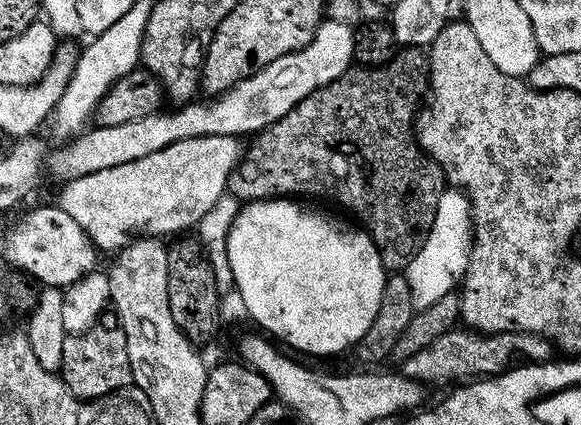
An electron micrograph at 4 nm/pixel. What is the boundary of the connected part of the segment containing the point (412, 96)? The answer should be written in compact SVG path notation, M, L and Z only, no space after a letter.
M406 46L404 49L398 50L390 63L385 63L382 67L363 67L360 65L350 66L349 70L343 74L343 83L337 79L337 87L335 89L327 89L324 91L321 87L315 92L315 101L309 103L309 107L300 107L299 111L295 109L295 117L291 117L285 121L285 125L279 125L279 121L275 121L271 125L267 125L261 131L256 132L252 136L250 147L244 148L241 156L241 162L229 175L228 194L233 195L240 201L245 203L253 203L256 199L279 199L282 197L301 197L297 195L310 195L313 199L330 199L333 203L338 203L345 211L350 211L356 222L360 224L364 230L369 232L373 243L377 246L377 251L381 255L381 264L390 272L404 272L408 263L419 253L420 247L423 245L425 238L431 231L432 222L435 221L435 213L438 208L440 195L447 189L447 180L441 167L435 162L430 155L422 151L417 144L415 134L415 120L419 114L419 108L422 106L423 100L426 98L429 90L429 56L424 50L418 49L416 46Z

